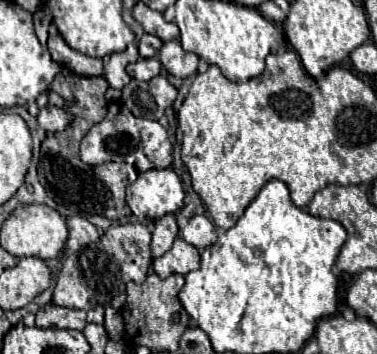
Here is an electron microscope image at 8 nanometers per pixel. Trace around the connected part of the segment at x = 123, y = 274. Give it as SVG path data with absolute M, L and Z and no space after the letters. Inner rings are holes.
M114 224L110 226L104 236L90 246L80 248L78 252L70 254L64 260L60 278L54 288L52 304L54 306L64 306L64 308L78 308L78 310L90 310L94 306L104 306L110 304L110 300L122 292L126 292L128 282L140 284L148 268L152 264L152 254L150 254L150 232L142 224Z

